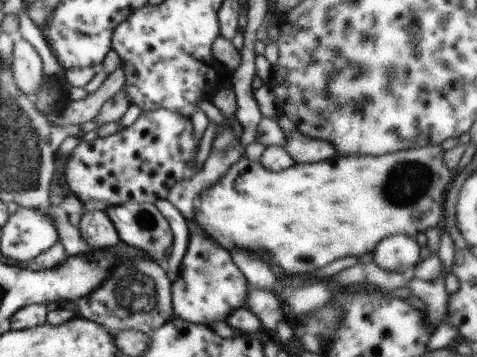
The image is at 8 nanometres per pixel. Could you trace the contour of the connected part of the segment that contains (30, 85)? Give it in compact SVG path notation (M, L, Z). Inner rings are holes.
M23 40L16 43L16 62L14 62L14 72L16 82L24 94L37 100L37 93L43 85L44 62L34 44Z

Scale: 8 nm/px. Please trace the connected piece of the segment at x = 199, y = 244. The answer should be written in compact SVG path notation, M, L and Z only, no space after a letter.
M190 222L190 226L194 236L188 254L182 262L184 266L180 280L174 284L173 290L176 315L187 319L188 322L213 326L220 320L228 321L235 310L248 305L251 286L246 274L234 262L232 254L226 248L222 248L212 238L208 238L204 230L200 230L194 222Z

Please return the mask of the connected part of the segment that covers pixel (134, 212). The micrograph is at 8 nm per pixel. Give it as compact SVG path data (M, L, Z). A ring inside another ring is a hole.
M131 200L123 205L110 205L107 211L115 222L116 230L119 230L123 243L144 250L148 256L152 256L152 259L158 260L158 262L164 262L170 258L170 254L174 250L174 230L170 226L168 218L160 212L160 208L156 204Z

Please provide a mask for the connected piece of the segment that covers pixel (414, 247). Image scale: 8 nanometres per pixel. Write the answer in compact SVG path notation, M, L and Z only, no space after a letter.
M394 235L383 238L383 240L379 242L378 248L373 250L372 262L380 265L382 270L402 273L414 268L416 264L421 261L420 253L421 246L418 246L415 238L406 235Z

